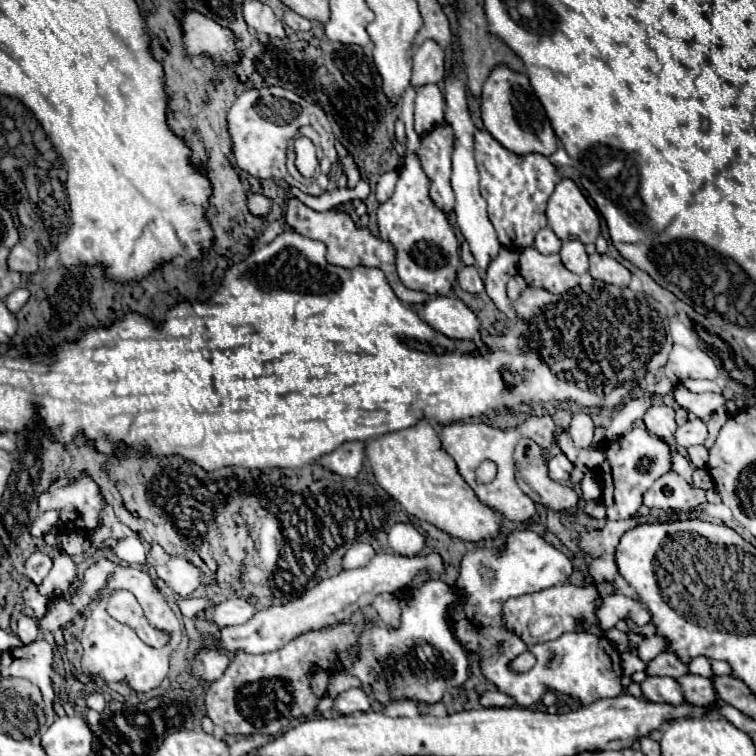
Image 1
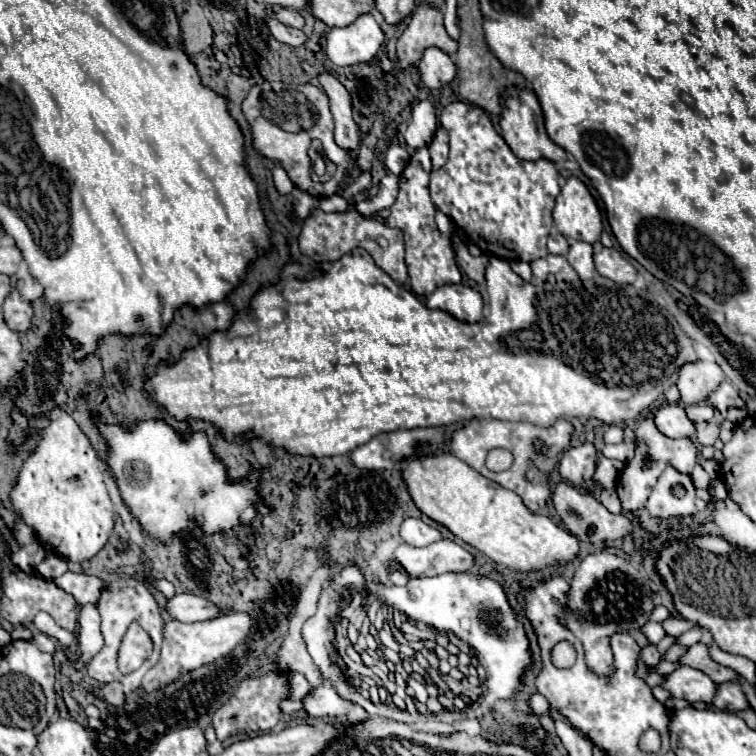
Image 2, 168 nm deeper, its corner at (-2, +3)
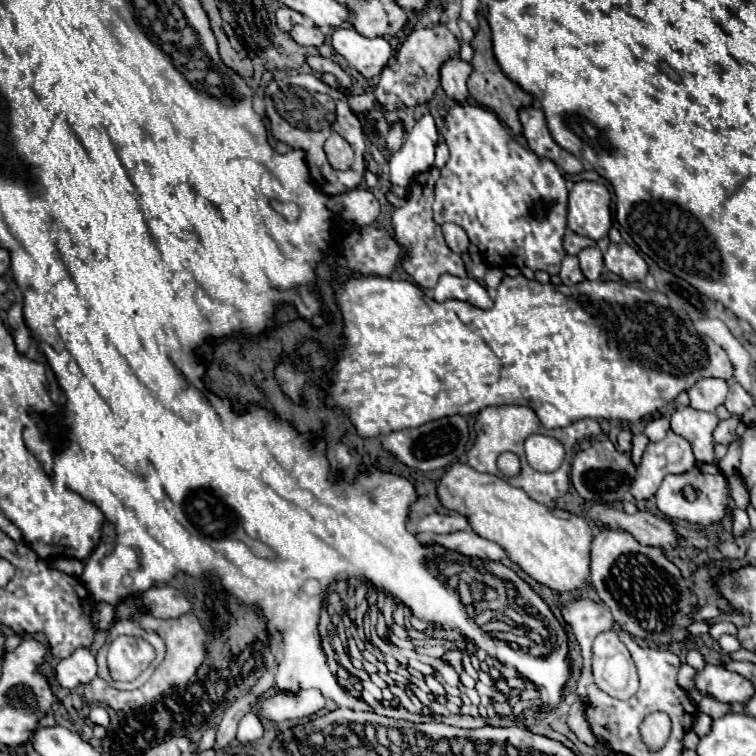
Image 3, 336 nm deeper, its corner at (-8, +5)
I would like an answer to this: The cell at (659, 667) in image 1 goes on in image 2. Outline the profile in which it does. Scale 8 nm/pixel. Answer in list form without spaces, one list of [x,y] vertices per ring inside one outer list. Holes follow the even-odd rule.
[[[695,643],[691,647],[687,647],[687,651],[677,659],[681,665],[689,665],[693,669],[703,671],[707,677],[711,677],[715,683],[723,683],[723,681],[737,681],[737,673],[715,663],[709,655],[707,645],[703,643]]]

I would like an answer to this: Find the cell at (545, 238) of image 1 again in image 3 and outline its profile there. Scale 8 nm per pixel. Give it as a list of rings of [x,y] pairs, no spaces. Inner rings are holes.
[[[567,229],[565,239],[563,239],[563,247],[565,247],[565,251],[567,251],[569,255],[577,255],[581,249],[585,249],[585,247],[593,247],[593,245],[597,245],[593,239],[589,239],[589,237],[581,237],[581,235],[577,235],[577,233],[569,231],[569,229]]]

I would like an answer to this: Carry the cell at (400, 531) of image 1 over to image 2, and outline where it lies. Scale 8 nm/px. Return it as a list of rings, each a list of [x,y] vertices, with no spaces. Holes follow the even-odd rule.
[[[405,519],[401,523],[399,533],[401,533],[403,541],[411,547],[425,547],[425,545],[441,539],[441,533],[433,527],[429,527],[427,523],[423,523],[421,519]]]

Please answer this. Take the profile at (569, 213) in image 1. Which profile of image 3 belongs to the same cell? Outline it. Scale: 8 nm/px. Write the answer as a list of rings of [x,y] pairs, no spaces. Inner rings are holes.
[[[579,181],[569,191],[569,229],[599,241],[611,229],[611,195],[607,187]]]

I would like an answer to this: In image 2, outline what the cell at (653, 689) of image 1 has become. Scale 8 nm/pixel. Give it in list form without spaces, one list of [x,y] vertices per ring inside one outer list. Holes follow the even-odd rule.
[[[681,665],[673,673],[665,675],[663,687],[675,699],[685,699],[687,703],[709,703],[709,699],[713,699],[715,683],[705,673]]]

